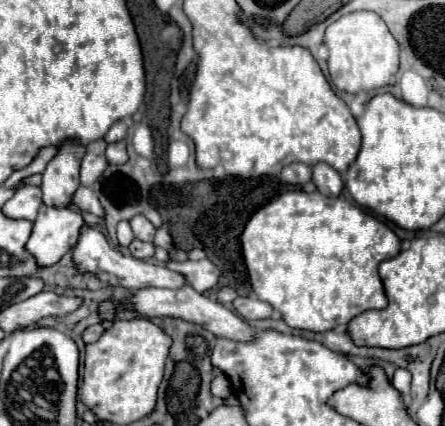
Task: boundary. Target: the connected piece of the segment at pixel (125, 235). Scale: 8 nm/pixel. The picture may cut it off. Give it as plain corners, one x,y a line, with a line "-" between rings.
121,221
121,223
117,225
117,239
119,239
119,245
121,245
121,247
127,247
127,245
135,239
135,235
131,233
131,227
129,227
127,221

